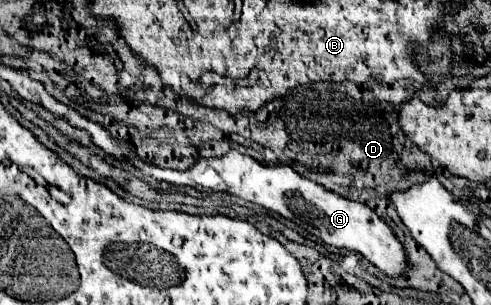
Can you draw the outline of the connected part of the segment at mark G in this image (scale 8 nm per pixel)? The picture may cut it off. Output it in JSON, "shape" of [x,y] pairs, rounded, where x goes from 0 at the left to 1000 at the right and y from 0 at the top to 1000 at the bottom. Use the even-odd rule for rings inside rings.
{"shape":[[[41,305],[41,318],[57,318],[57,331],[81,331],[98,364],[106,370],[130,370],[130,384],[163,416],[175,423],[187,443],[187,462],[196,482],[212,489],[220,508],[236,508],[236,515],[265,515],[269,534],[293,561],[293,574],[310,574],[322,593],[342,593],[342,600],[358,600],[358,607],[391,607],[407,626],[464,626],[468,639],[493,646],[501,659],[525,666],[534,679],[542,679],[546,692],[558,692],[591,725],[599,725],[603,738],[611,738],[615,751],[623,751],[627,764],[652,777],[660,797],[676,803],[676,810],[701,810],[701,816],[721,816],[733,836],[741,836],[754,862],[762,862],[774,889],[782,889],[790,908],[811,908],[823,882],[827,882],[827,843],[823,843],[823,816],[815,803],[815,790],[802,777],[798,751],[745,672],[705,652],[631,587],[623,587],[619,574],[603,567],[591,541],[534,541],[521,521],[513,521],[509,508],[493,508],[485,495],[464,495],[452,515],[403,515],[399,534],[387,554],[363,561],[363,554],[330,554],[318,548],[310,534],[289,528],[248,456],[232,456],[212,410],[183,397],[175,384],[167,384],[159,364],[151,364],[143,344],[122,338],[118,325],[110,325],[102,305]]]}

